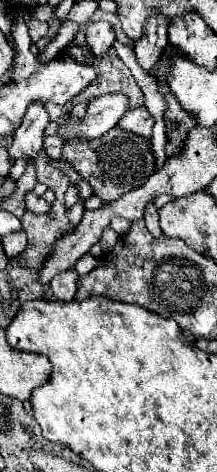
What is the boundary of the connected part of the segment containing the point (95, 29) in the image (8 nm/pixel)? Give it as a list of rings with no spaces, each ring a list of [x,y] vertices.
[[[96,21],[86,27],[86,41],[88,41],[86,47],[90,53],[96,53],[96,55],[106,53],[112,47],[114,39],[116,39],[114,29],[108,21]]]

